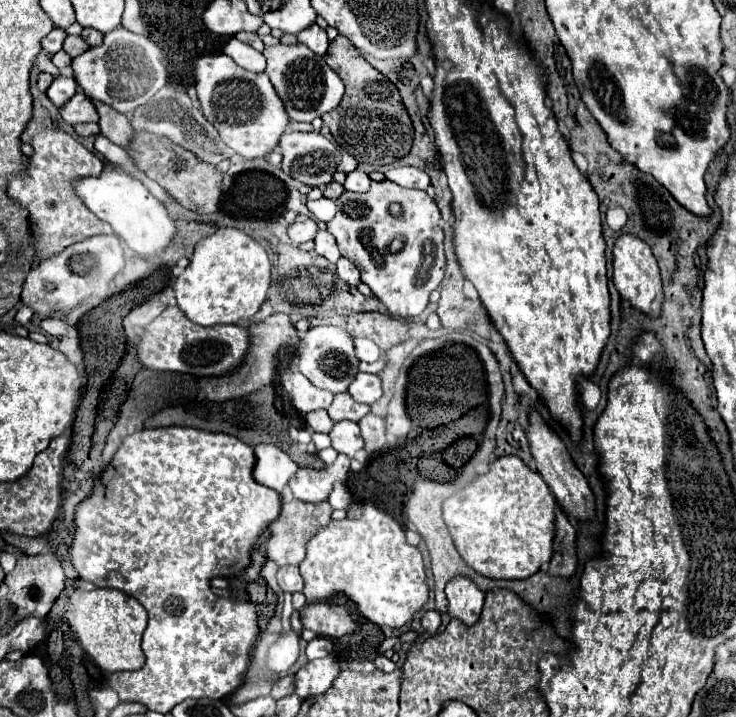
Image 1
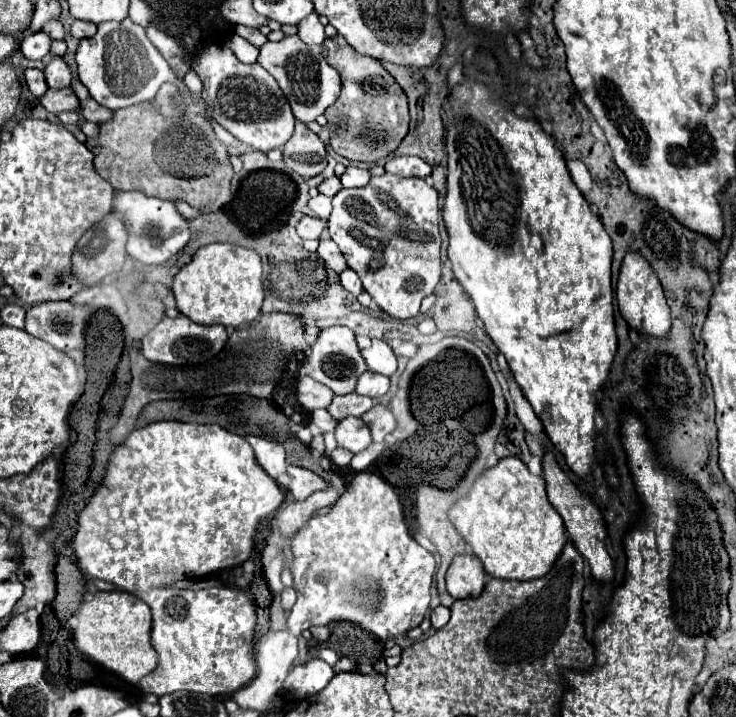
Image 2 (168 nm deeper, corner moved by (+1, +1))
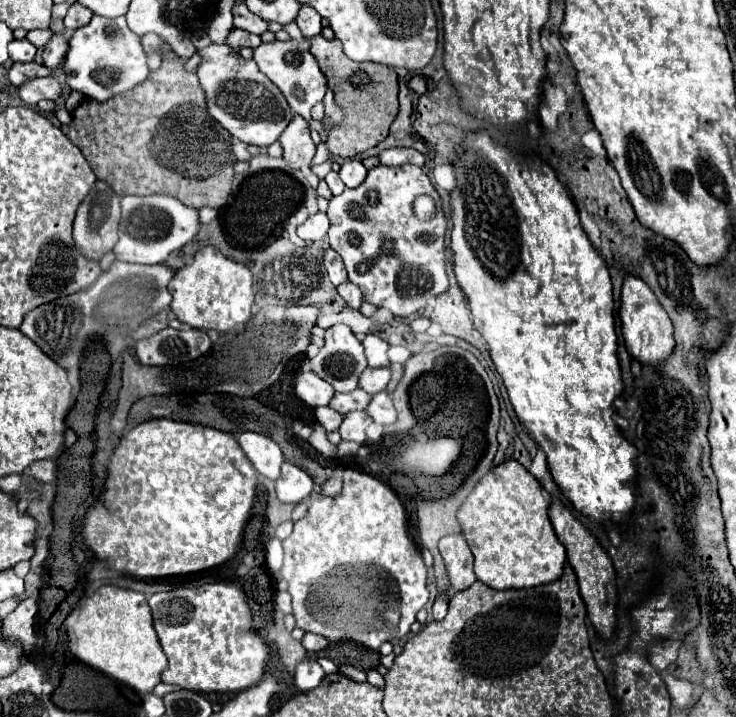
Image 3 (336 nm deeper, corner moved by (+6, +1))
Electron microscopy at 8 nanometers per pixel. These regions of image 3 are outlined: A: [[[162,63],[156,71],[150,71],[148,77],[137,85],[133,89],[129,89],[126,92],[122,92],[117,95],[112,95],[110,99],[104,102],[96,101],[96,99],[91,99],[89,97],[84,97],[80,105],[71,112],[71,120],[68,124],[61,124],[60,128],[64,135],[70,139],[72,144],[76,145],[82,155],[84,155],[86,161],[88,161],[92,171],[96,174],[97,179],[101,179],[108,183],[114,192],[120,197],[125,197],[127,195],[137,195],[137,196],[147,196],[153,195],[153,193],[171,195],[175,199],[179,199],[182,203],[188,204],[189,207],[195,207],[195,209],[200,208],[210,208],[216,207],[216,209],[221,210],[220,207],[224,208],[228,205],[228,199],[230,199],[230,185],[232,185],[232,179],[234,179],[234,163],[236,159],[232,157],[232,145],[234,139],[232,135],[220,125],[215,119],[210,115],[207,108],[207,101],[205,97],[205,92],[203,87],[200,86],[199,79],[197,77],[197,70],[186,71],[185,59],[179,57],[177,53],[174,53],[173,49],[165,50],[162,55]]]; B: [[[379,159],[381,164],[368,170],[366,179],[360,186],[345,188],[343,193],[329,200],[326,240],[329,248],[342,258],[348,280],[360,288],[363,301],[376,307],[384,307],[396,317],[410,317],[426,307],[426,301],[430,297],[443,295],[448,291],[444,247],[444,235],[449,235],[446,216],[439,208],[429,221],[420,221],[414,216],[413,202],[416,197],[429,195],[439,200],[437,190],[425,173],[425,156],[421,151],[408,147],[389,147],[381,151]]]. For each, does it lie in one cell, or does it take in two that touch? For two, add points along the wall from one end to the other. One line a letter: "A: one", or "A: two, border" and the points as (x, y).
A: one
B: two, border (381, 164), (395, 166), (398, 163), (410, 162), (423, 167)

